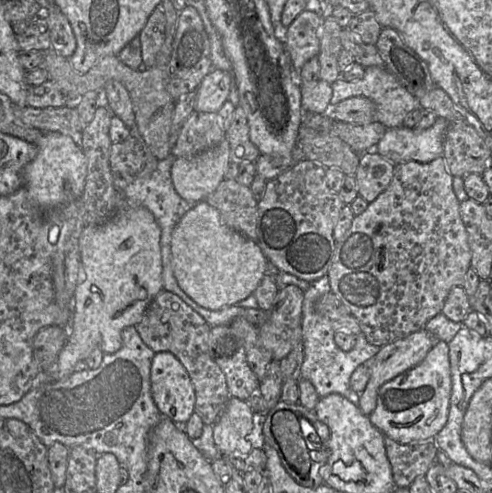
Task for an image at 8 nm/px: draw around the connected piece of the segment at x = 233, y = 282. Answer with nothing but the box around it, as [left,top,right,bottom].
[172,201,270,310]

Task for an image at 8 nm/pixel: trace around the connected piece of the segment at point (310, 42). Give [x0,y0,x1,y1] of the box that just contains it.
[282,10,324,72]

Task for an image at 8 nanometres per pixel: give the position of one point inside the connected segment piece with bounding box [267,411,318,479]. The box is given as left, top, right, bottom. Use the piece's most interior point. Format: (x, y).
(285, 426)

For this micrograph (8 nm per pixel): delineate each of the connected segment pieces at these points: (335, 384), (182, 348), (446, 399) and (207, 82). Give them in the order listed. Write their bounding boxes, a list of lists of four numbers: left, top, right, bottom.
[[300,274,381,407],[135,289,230,425],[369,341,451,444],[194,68,234,112]]

